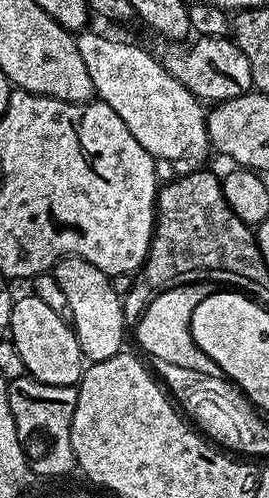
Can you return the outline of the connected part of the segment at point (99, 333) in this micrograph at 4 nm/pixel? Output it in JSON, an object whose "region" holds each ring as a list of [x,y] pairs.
{"region":[[[63,257],[52,272],[56,283],[60,283],[60,291],[64,291],[68,299],[68,317],[83,358],[93,363],[112,359],[123,352],[122,340],[126,337],[128,326],[122,310],[123,298],[114,290],[115,282],[104,271],[100,271],[100,267],[92,267],[92,263],[79,257]]]}

